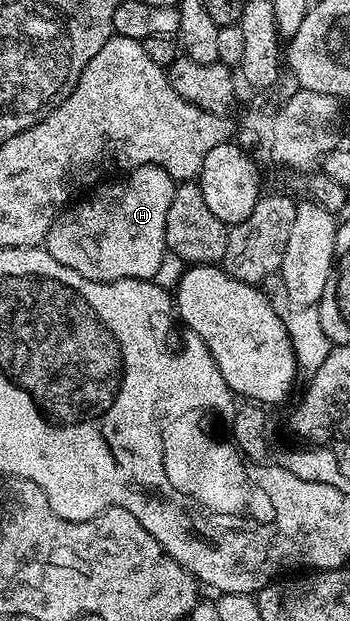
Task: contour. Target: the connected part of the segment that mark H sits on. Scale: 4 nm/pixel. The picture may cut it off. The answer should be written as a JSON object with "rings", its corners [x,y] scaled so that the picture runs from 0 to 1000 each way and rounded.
{"rings":[[[437,264],[380,271],[357,283],[357,290],[331,290],[300,303],[277,301],[266,316],[246,317],[231,329],[186,333],[149,356],[120,398],[154,422],[260,451],[434,451],[451,441],[474,407],[474,338],[497,325],[506,291]]]}

